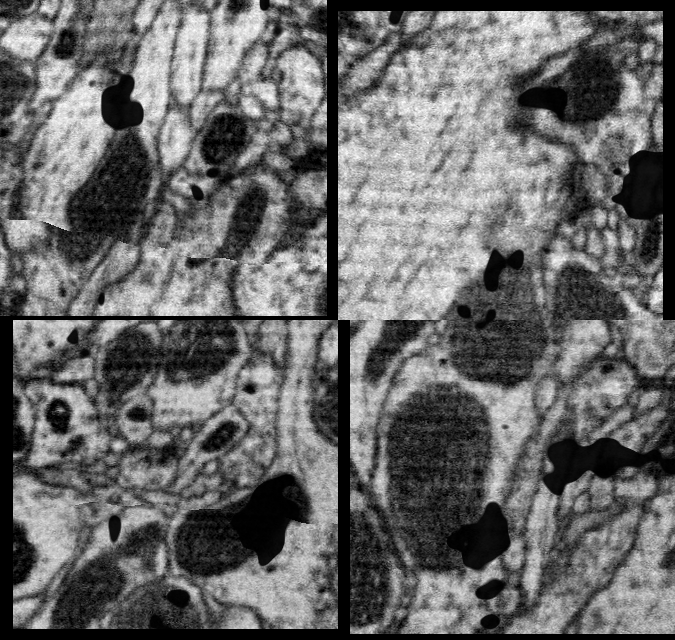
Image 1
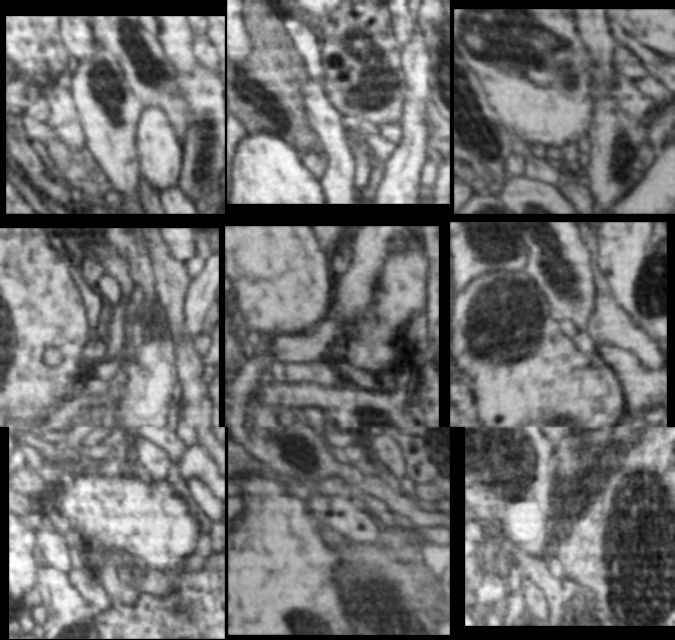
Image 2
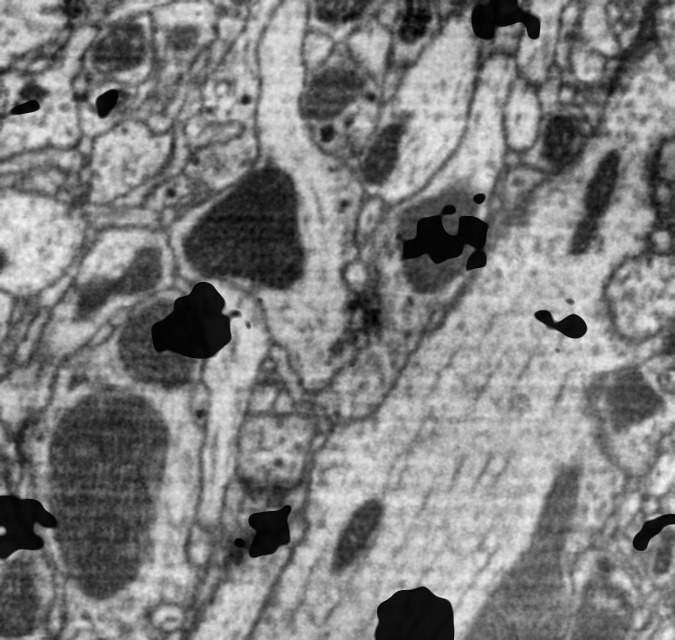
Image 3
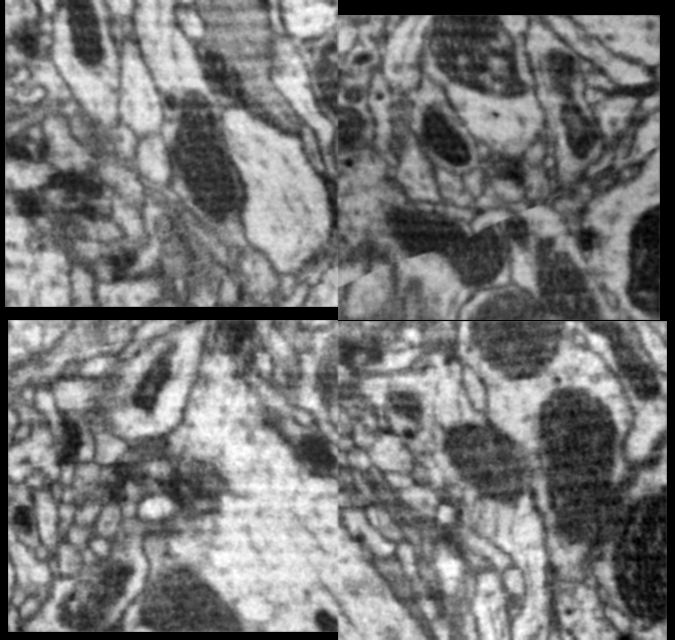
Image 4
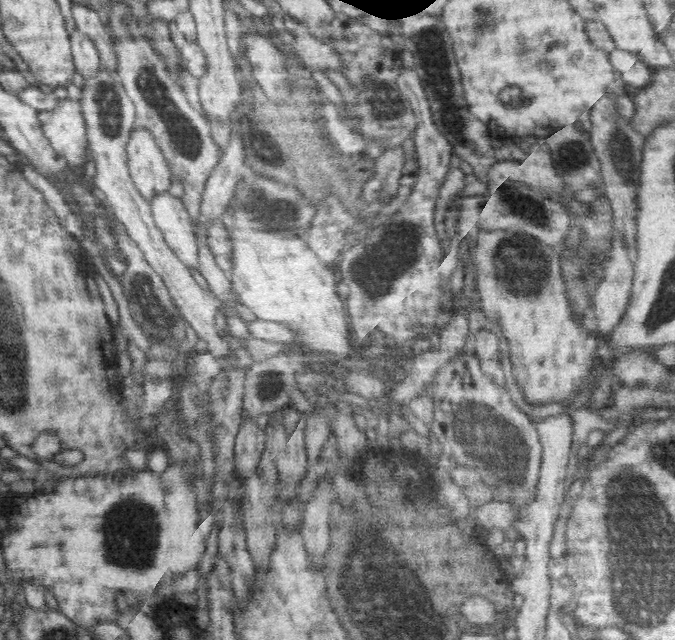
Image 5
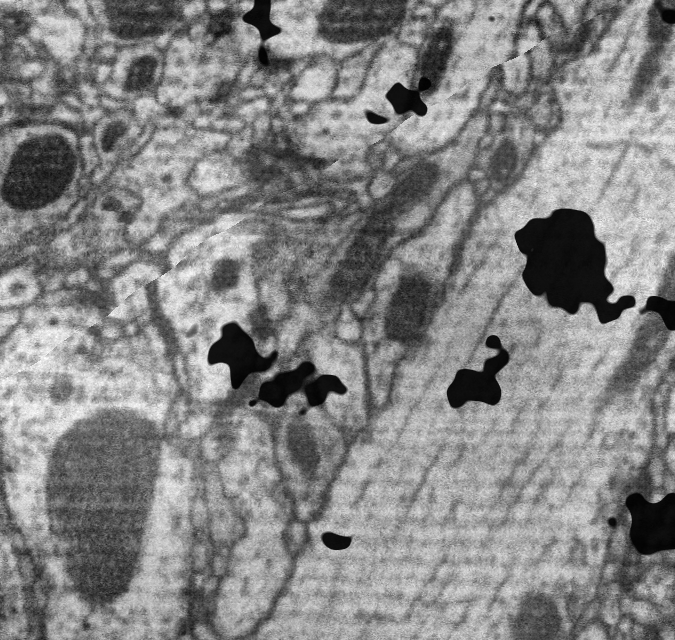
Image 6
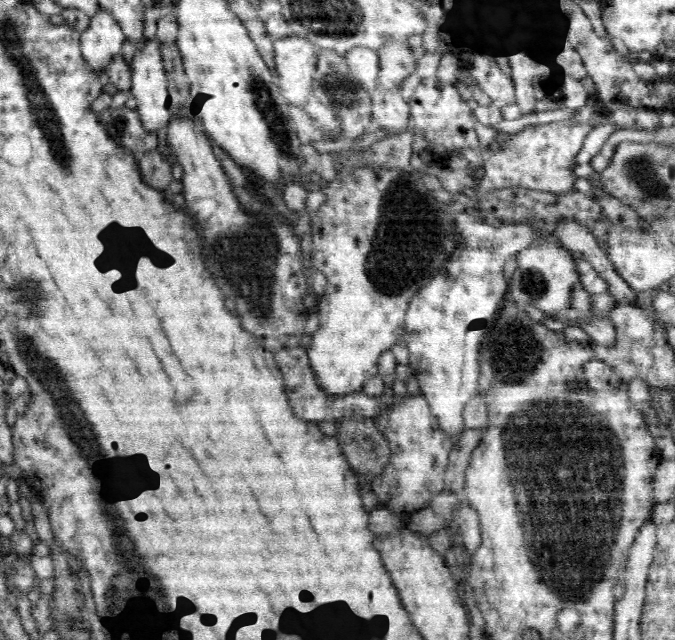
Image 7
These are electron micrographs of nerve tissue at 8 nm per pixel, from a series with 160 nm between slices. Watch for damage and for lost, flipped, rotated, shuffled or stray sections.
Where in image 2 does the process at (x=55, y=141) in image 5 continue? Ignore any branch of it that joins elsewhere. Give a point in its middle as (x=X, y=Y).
(x=64, y=119)

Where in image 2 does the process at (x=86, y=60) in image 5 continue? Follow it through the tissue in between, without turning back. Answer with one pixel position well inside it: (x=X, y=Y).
(x=78, y=36)

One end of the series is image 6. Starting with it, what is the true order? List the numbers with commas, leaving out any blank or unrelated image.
6, 7, 3, 1, 4, 2, 5

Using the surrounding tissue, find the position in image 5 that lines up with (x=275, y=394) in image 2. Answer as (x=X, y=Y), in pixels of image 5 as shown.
(x=289, y=366)

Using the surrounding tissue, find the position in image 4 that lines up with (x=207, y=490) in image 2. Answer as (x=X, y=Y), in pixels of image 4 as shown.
(x=215, y=484)

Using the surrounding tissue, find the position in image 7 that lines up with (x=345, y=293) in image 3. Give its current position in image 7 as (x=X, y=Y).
(x=329, y=293)

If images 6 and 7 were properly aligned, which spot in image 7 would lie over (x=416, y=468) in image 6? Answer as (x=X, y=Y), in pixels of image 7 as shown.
(x=250, y=463)

